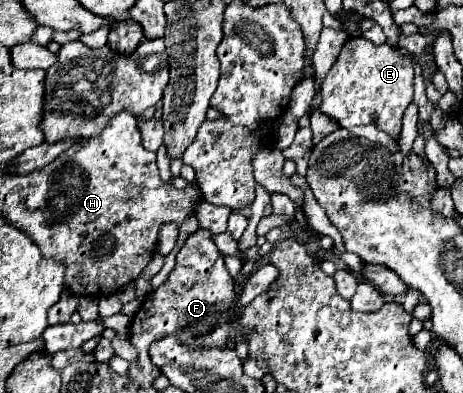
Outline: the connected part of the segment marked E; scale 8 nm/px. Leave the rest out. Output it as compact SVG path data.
M362 36L350 38L342 50L330 74L322 82L322 108L320 112L334 118L342 128L354 128L360 124L378 124L394 140L400 138L402 116L412 102L414 66L412 58L400 54L388 44L374 44Z

